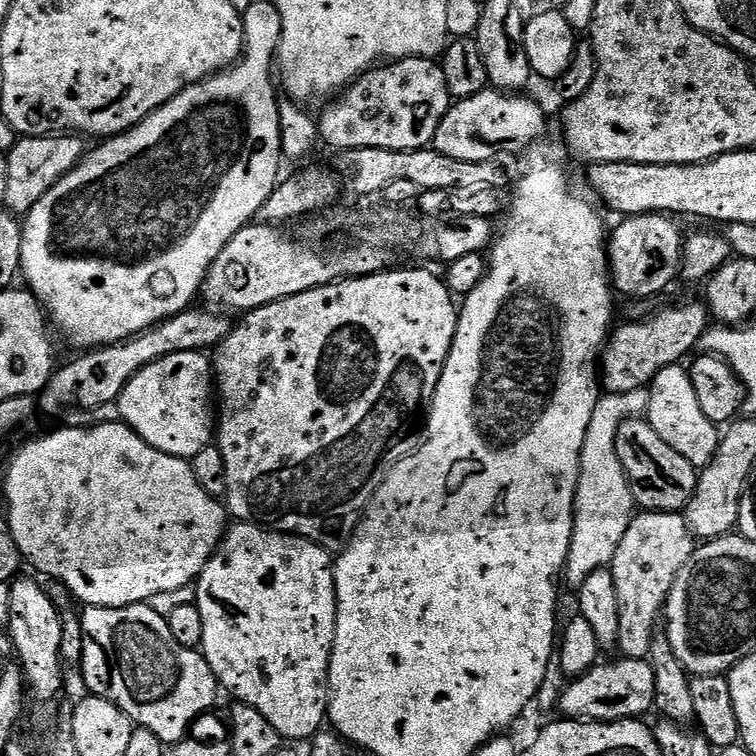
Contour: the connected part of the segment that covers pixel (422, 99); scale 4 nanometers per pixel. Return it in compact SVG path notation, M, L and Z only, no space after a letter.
M405 56L401 60L373 66L357 76L336 98L318 116L318 136L332 148L352 148L351 150L384 148L388 152L413 152L427 148L435 141L436 130L450 107L450 93L443 67L435 59L422 56Z

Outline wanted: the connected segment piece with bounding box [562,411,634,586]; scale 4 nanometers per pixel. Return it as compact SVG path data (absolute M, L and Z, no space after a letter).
M599 411L591 414L580 451L580 472L572 517L572 541L568 562L562 569L563 579L565 576L573 586L586 583L594 570L611 565L614 550L634 515L632 487L628 485L615 447L600 448L600 417Z

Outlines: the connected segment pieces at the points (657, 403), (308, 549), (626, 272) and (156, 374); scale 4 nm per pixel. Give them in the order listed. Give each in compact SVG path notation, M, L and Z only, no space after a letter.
M680 364L664 367L652 378L649 390L646 413L648 423L672 450L676 450L697 468L703 468L712 460L719 448L720 430L702 413L687 369Z
M236 522L233 525L233 528L231 525L224 532L204 569L194 581L194 603L198 606L198 614L202 614L200 648L204 661L216 675L221 689L229 688L239 703L248 704L254 710L258 710L258 714L262 714L262 718L266 718L266 722L270 722L270 726L274 726L274 730L278 730L278 734L285 741L311 741L325 725L328 715L328 663L332 657L332 643L336 629L336 578L333 553L328 553L323 543L307 540L305 536L277 532L271 527L261 526L255 522Z
M645 214L621 219L620 232L611 233L606 244L610 265L610 283L617 293L640 296L657 284L664 288L678 276L682 262L682 235L680 228L668 214Z
M175 352L133 374L118 401L120 418L154 450L191 461L214 440L214 369L204 352Z

